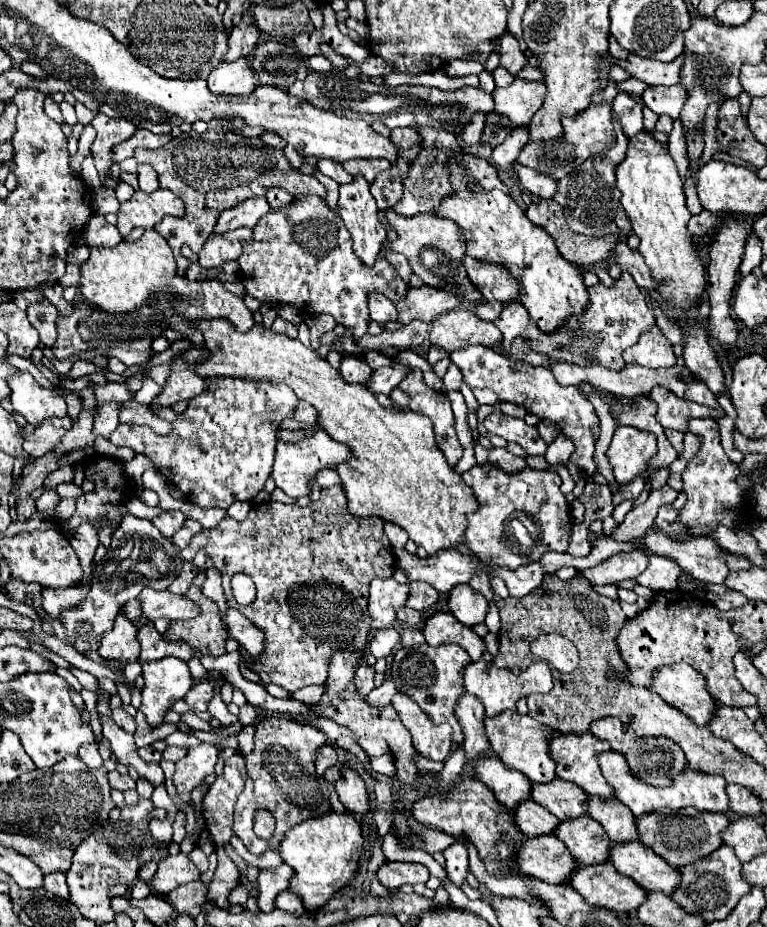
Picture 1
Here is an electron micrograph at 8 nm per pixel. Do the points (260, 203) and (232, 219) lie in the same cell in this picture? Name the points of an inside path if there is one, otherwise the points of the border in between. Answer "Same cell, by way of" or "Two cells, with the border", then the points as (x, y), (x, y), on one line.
Same cell, by way of (248, 217)

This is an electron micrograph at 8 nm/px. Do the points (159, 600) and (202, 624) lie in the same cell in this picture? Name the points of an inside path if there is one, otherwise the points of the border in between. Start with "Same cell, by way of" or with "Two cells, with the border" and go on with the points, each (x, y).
Two cells, with the border (170, 622), (176, 620), (194, 619), (198, 615), (198, 605), (194, 601), (191, 601), (191, 599), (186, 598), (184, 595)

